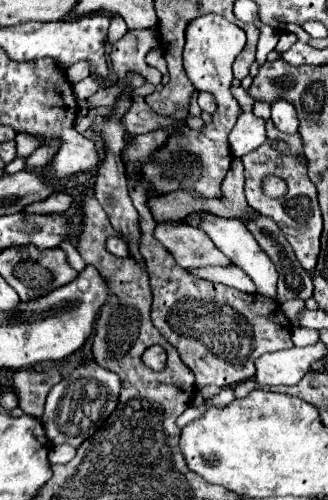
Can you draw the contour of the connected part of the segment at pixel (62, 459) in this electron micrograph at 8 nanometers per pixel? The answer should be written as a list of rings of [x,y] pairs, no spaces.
[[[60,444],[50,450],[50,462],[52,464],[66,464],[74,458],[74,454],[76,454],[76,448],[72,448],[70,444]]]

